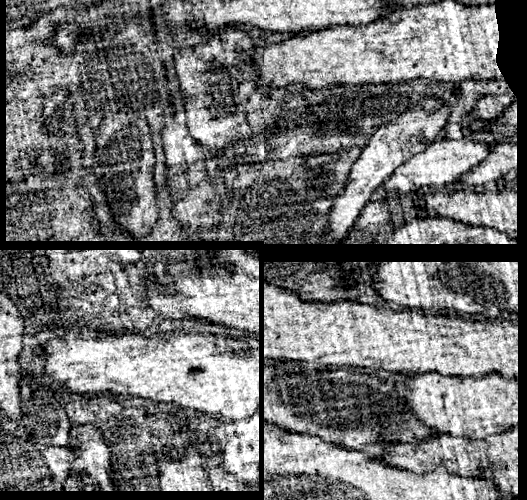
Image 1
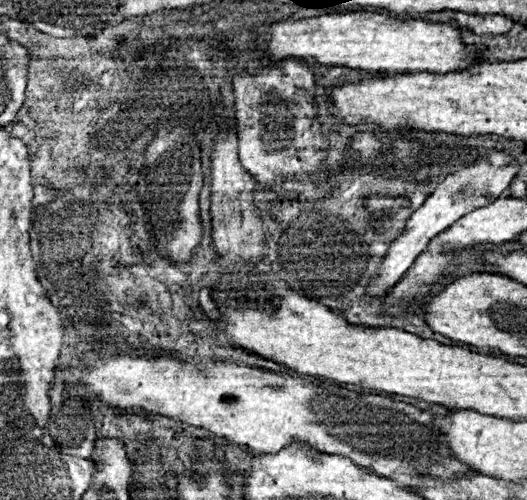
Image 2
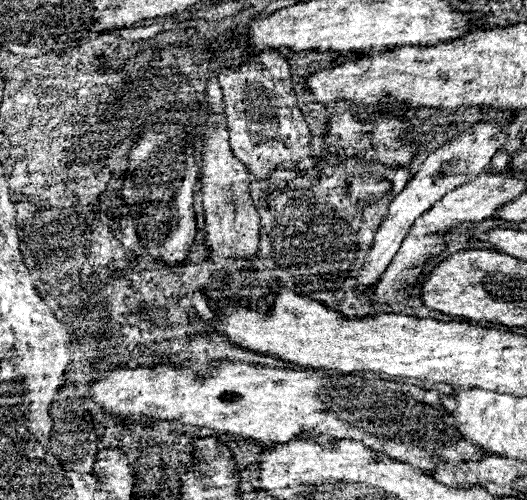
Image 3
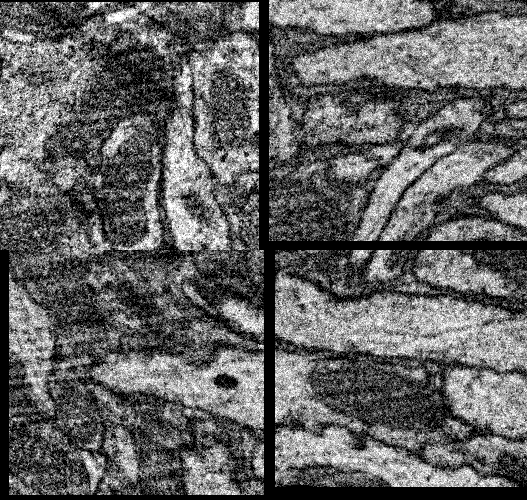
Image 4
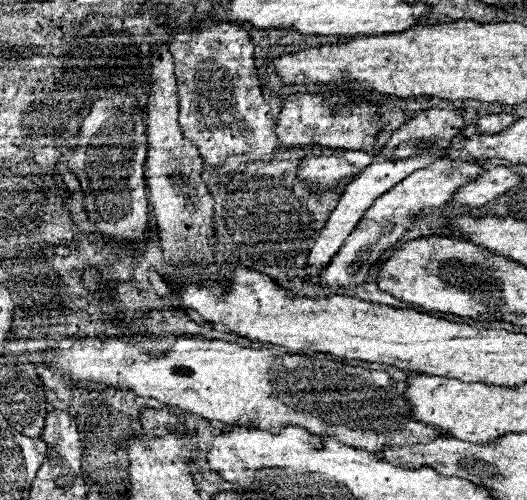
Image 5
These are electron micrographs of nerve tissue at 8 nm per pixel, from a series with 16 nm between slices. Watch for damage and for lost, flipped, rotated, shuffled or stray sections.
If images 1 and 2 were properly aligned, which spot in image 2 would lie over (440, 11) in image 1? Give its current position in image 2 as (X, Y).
(519, 69)

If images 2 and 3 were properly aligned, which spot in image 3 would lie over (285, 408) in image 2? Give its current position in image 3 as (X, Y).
(289, 399)

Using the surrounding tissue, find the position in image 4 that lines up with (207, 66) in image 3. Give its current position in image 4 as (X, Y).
(179, 49)

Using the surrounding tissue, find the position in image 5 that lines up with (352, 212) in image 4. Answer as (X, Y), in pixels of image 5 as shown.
(320, 212)

